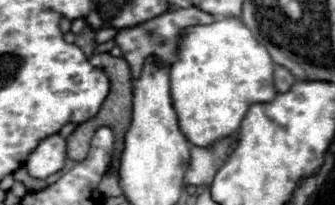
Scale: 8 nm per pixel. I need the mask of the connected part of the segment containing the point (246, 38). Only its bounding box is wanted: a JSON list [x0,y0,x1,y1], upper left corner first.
[170,18,276,148]

